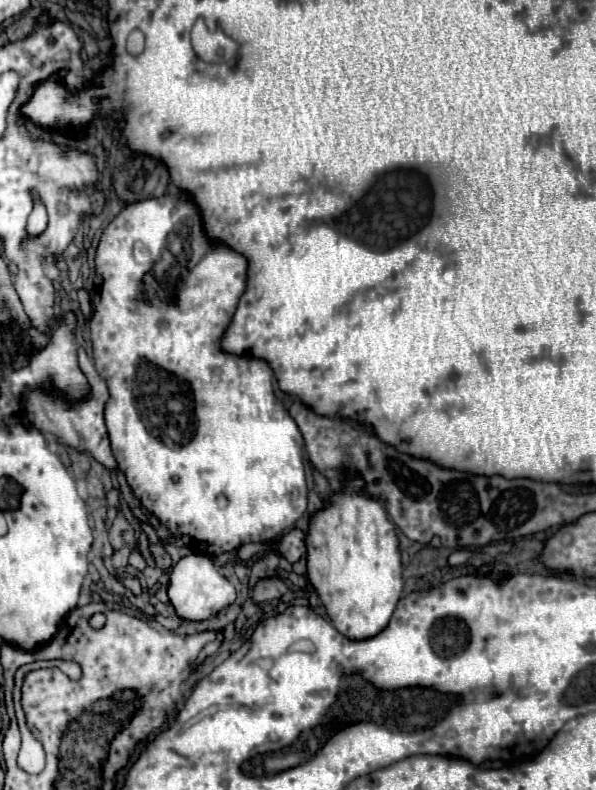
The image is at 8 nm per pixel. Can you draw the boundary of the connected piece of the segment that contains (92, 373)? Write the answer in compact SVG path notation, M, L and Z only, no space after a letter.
M79 351L79 365L81 371L87 375L93 393L83 401L83 403L67 403L65 399L53 395L53 393L45 393L45 391L29 391L27 393L27 419L31 421L31 425L35 425L43 435L51 433L57 443L73 447L77 451L87 451L91 453L103 467L117 471L117 461L111 453L111 445L109 445L109 437L107 437L107 429L105 429L105 421L103 421L103 409L105 403L109 399L109 391L107 391L107 383L99 377L99 373L95 371L93 363L89 361L89 357L85 355L85 351Z

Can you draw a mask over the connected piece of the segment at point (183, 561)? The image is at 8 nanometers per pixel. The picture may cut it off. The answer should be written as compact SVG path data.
M191 553L187 557L181 557L173 565L169 581L169 601L181 619L205 621L235 601L235 587L213 567L207 555Z

